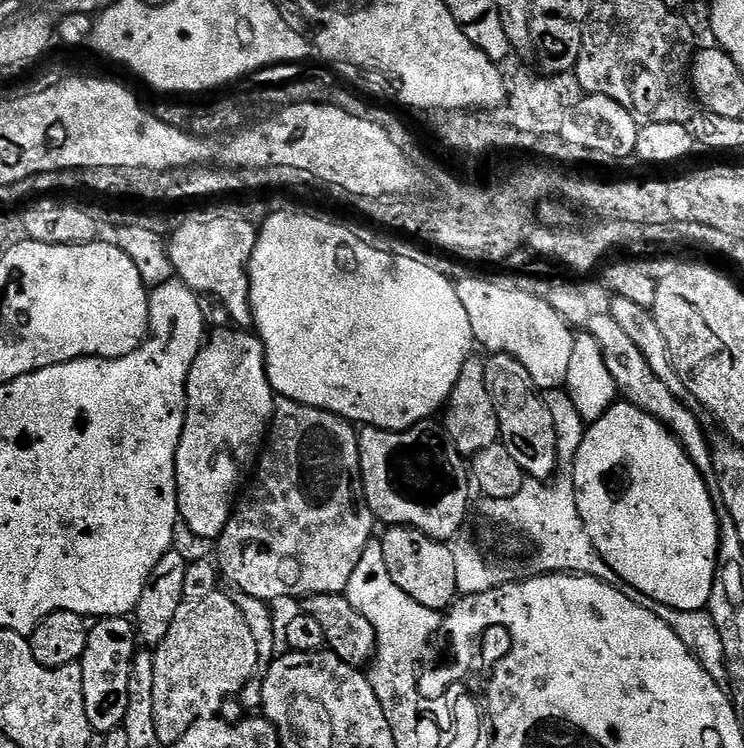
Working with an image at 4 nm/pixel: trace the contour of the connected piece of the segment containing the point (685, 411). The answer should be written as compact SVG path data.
M607 311L596 312L589 318L586 332L600 347L600 353L606 362L606 370L610 370L610 378L614 378L616 383L617 393L627 403L638 406L638 410L650 414L659 424L666 425L672 437L682 446L682 450L686 450L690 462L694 462L700 475L705 478L714 477L712 445L709 437L704 437L704 428L700 425L699 418L692 413L693 409L689 405L670 394L668 387L654 375L654 370L650 370L638 346L634 346L631 338L618 327L618 322L614 322L614 318Z

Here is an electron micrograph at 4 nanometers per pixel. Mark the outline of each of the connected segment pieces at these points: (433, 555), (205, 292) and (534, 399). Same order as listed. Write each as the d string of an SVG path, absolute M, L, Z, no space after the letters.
M388 526L379 537L382 542L382 558L386 558L386 570L394 578L394 586L402 594L410 594L418 606L443 613L452 607L457 599L456 592L456 556L449 545L422 534L416 528Z
M248 218L192 220L166 240L175 279L190 286L200 296L218 298L218 302L230 310L232 324L240 330L253 327L248 263L254 254L257 231L257 225Z
M497 352L484 360L486 390L490 390L490 402L494 402L494 414L498 414L499 443L510 450L514 462L522 466L525 477L541 482L551 481L560 464L558 438L554 430L554 418L544 405L544 397L531 380L526 367L506 352Z

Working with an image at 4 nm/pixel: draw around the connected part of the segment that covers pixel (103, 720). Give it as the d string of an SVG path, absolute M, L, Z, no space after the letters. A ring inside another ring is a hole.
M105 616L97 619L89 627L86 650L78 663L82 670L84 709L93 732L113 732L113 730L123 725L126 718L126 706L130 703L130 670L132 669L132 663L137 651L138 637L136 629L133 621L128 616Z

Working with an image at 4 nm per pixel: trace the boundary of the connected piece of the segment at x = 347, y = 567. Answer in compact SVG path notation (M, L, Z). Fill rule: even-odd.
M277 399L276 409L272 411L272 422L268 429L266 443L258 457L258 463L254 468L256 481L247 485L248 493L239 497L231 518L226 522L220 539L215 541L216 556L215 563L218 571L225 581L233 584L236 592L245 592L247 596L253 596L265 602L272 600L284 600L287 596L300 596L307 598L320 594L334 594L339 596L347 593L350 574L354 574L354 566L358 566L358 558L362 558L362 550L366 550L369 540L373 539L372 524L374 517L370 506L362 498L362 485L360 482L360 438L357 429L349 421L335 416L314 406L299 404L293 400Z

